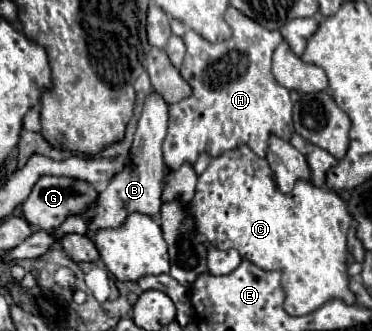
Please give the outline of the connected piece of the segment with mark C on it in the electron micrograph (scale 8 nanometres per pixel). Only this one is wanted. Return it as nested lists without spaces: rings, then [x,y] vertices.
[[[239,147],[239,149],[233,149],[233,151],[227,151],[219,157],[215,157],[209,167],[205,169],[205,173],[199,177],[197,181],[197,197],[191,199],[191,203],[187,205],[187,211],[193,215],[195,219],[195,211],[197,211],[197,219],[195,219],[195,225],[197,225],[197,233],[205,235],[207,241],[217,247],[217,249],[237,249],[241,259],[247,259],[251,263],[255,263],[257,267],[279,267],[281,271],[281,287],[285,291],[285,311],[289,315],[307,315],[315,309],[319,309],[323,303],[327,303],[329,299],[343,299],[345,303],[355,303],[355,295],[349,291],[347,287],[347,265],[345,265],[345,257],[347,257],[347,231],[351,227],[351,215],[347,213],[347,207],[345,203],[341,201],[341,197],[335,193],[335,191],[329,191],[329,189],[317,189],[313,187],[309,181],[297,181],[295,183],[295,189],[291,193],[281,193],[275,185],[275,179],[273,179],[273,171],[269,169],[269,163],[267,159],[261,159],[257,157],[249,147]]]

